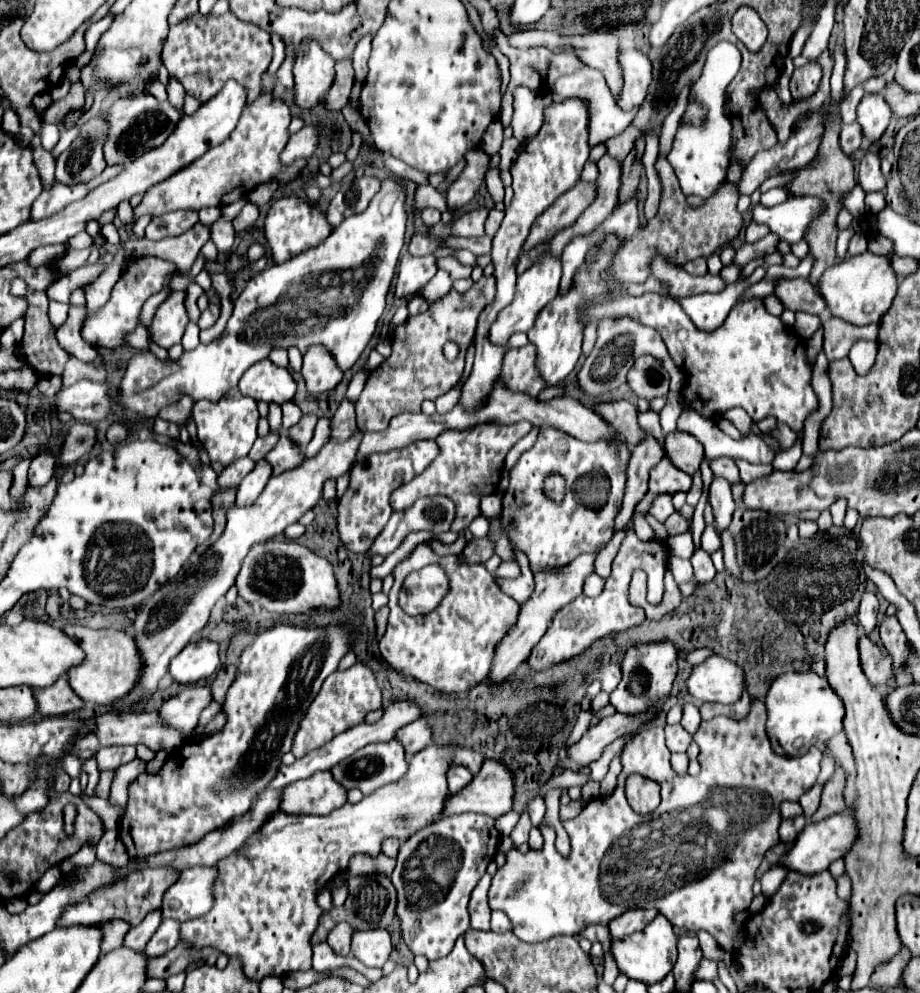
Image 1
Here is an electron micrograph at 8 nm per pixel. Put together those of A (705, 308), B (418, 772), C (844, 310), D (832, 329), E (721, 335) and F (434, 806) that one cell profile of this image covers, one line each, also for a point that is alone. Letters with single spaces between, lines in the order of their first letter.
A
B F
C
D
E

